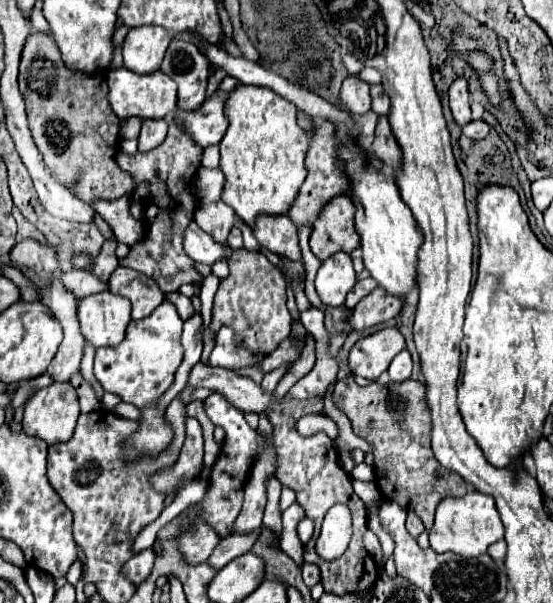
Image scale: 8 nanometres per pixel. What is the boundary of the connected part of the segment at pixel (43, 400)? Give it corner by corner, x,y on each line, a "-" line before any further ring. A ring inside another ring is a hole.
51,383
45,389
39,389
37,393
33,393
29,397
29,401
25,403
25,413
23,413
23,431
27,435
33,437
41,437
43,441
47,441
49,445
53,443
61,443
61,441
69,441
75,429
75,421
79,417
79,401
77,401
77,393
75,387
71,383

